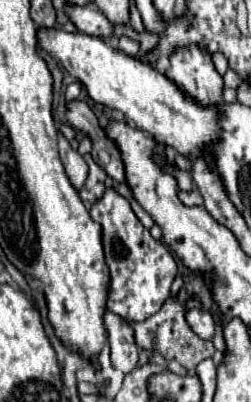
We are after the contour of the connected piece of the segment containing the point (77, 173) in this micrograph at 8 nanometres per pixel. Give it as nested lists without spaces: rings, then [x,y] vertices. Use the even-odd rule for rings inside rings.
[[[59,133],[59,155],[61,161],[65,165],[65,171],[73,183],[75,189],[81,189],[85,179],[87,179],[87,163],[83,161],[83,157],[69,145],[69,141]]]

